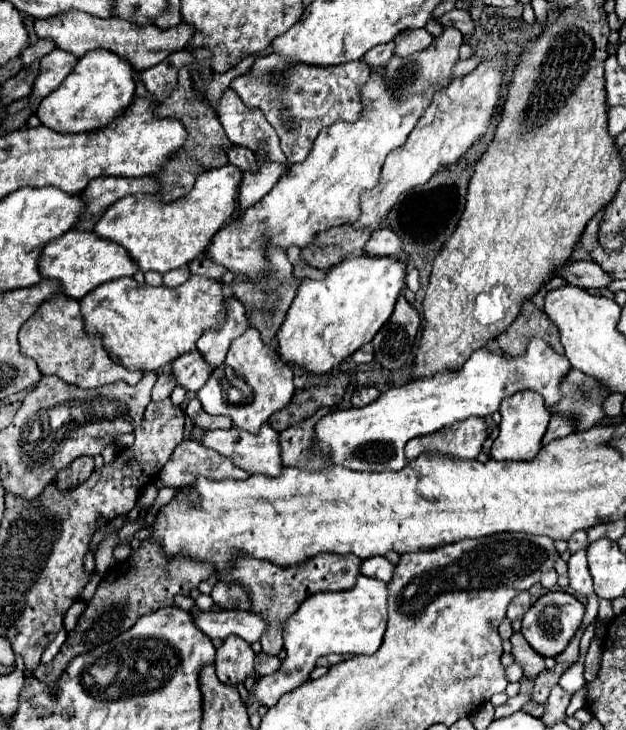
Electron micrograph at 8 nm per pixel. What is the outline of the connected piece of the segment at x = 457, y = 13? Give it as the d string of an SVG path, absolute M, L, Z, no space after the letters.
M454 9L454 11L450 11L450 13L442 15L442 17L436 17L434 21L444 25L444 27L454 27L464 35L472 35L472 31L474 31L474 23L472 23L470 15L466 11L462 11L462 9Z

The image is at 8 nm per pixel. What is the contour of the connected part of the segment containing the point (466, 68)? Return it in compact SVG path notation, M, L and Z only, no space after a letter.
M474 55L474 57L468 59L468 61L458 61L456 67L454 67L454 79L456 79L456 77L462 77L462 75L466 75L466 73L470 73L482 60L482 57Z

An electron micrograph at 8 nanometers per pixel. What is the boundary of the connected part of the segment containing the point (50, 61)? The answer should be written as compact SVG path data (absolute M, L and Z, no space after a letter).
M52 49L40 61L40 73L38 73L38 79L34 81L34 87L32 87L32 93L30 93L30 103L32 103L34 109L38 107L42 97L52 93L62 83L62 79L74 69L76 61L78 59L74 55L70 55L62 49Z

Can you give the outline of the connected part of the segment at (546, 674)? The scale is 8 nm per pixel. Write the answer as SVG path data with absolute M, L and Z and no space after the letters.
M556 663L556 669L552 671L542 671L542 675L538 675L538 679L534 681L534 689L532 689L532 701L544 705L548 695L550 695L550 689L558 683L560 675L568 669L568 663Z

